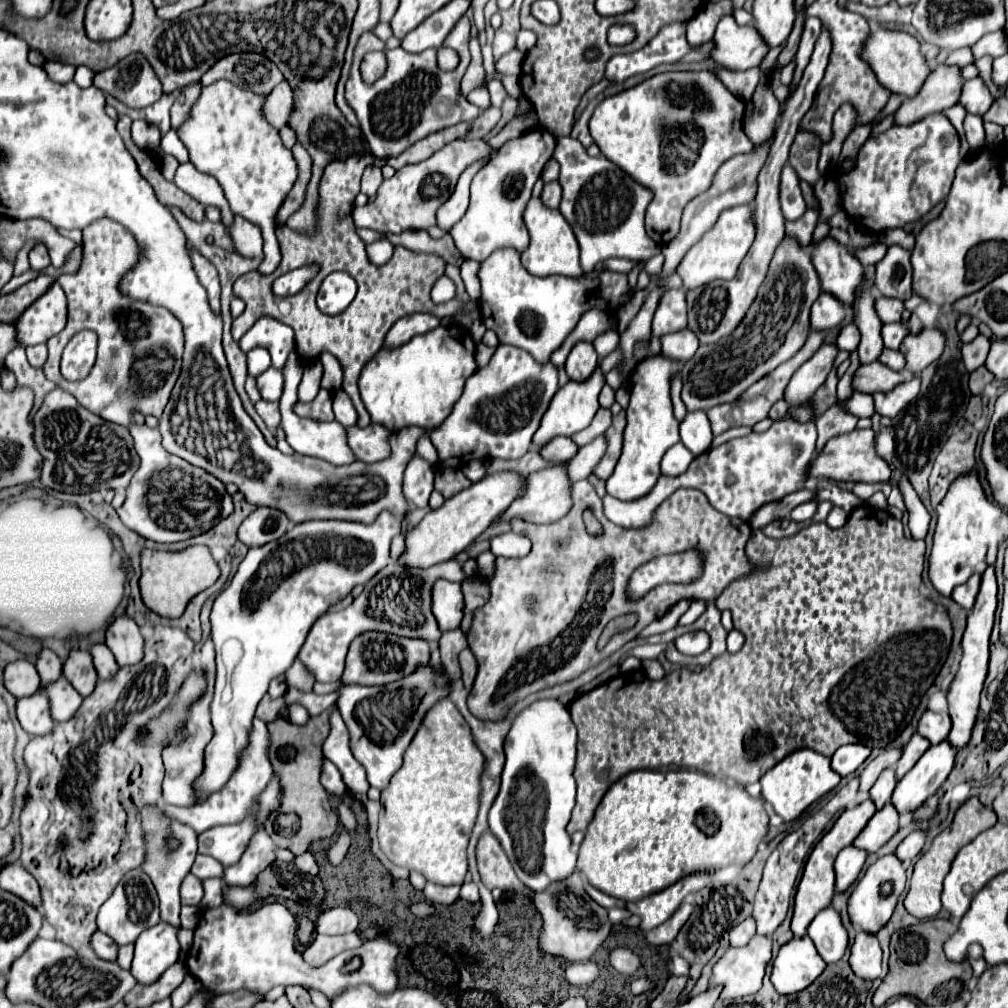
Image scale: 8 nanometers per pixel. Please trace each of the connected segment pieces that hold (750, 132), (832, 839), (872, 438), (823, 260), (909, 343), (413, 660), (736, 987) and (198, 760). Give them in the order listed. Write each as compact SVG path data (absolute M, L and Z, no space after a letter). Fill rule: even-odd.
M764 83L758 85L754 93L754 103L756 103L756 111L744 123L744 131L754 145L758 143L762 145L772 137L772 131L776 129L774 125L778 123L778 117L780 117L780 103L772 95L772 89L764 87Z
M870 799L862 801L854 809L846 809L840 815L840 819L834 823L834 827L818 841L818 845L810 853L808 863L806 863L804 873L802 873L802 879L800 879L800 885L798 885L798 891L796 891L796 899L794 899L794 915L792 915L792 923L790 923L794 937L804 937L810 921L832 903L832 897L834 897L834 859L844 847L852 845L852 841L866 827L866 823L872 819L874 813L876 813L876 807L872 805Z
M854 429L848 435L834 437L826 443L822 453L812 461L812 477L836 479L836 481L862 481L862 483L880 483L888 481L892 475L890 465L876 453L876 433L872 429Z
M830 237L814 247L812 263L820 277L822 291L834 295L846 307L852 307L866 277L862 263Z
M936 327L922 329L920 333L908 333L900 345L900 351L908 359L908 371L920 375L940 353L944 351L944 333Z
M366 631L360 633L356 641L350 643L342 681L358 683L358 685L386 685L390 681L396 681L412 673L412 669L416 669L418 663L428 663L428 657L430 657L430 649L424 639L388 635L382 631Z
M754 935L748 945L734 947L718 959L710 987L724 985L720 999L752 995L762 987L764 969L772 957L770 947L768 937Z
M206 643L202 647L202 655L200 655L200 669L206 677L206 693L192 705L188 717L186 717L186 725L188 729L184 729L180 733L180 743L170 745L164 749L164 767L166 767L166 777L162 783L162 793L164 793L164 801L168 805L180 805L180 807L192 807L198 803L198 795L194 789L196 779L202 775L204 771L204 749L212 739L212 723L210 723L210 701L212 701L212 693L214 693L214 681L216 681L216 663L214 663L214 651L212 645Z

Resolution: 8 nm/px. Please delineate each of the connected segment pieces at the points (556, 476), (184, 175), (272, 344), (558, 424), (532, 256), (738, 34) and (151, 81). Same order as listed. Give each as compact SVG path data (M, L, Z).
M550 467L550 469L542 469L538 473L528 475L526 485L524 485L524 495L516 497L516 501L510 503L510 507L498 517L498 521L512 521L512 519L524 519L524 521L532 521L532 523L552 523L558 521L560 517L564 517L564 513L568 513L570 509L570 481L566 475L566 467Z
M190 161L182 163L176 169L174 175L174 183L188 195L192 195L194 199L198 199L202 205L214 205L222 211L222 223L228 227L232 223L232 211L228 207L228 201L222 195L220 185L210 177L204 175L202 171L198 171Z
M262 317L252 325L252 329L238 341L244 353L262 347L272 355L272 367L284 369L288 355L295 347L294 331L288 325L272 319Z
M600 369L596 373L592 373L592 377L584 383L574 383L574 381L568 381L564 387L558 389L556 397L552 399L552 405L548 407L548 413L544 413L544 421L540 423L538 431L536 431L536 437L532 439L534 447L536 449L542 449L548 441L552 441L554 437L558 435L566 435L566 437L572 437L574 433L582 431L586 425L590 425L594 413L598 411L598 393L604 385L604 377L600 373Z
M530 199L524 223L530 233L530 245L526 251L522 251L522 265L528 273L536 277L548 277L548 275L564 275L564 277L580 277L580 261L578 261L578 241L570 229L568 223L564 223L564 217L556 209L548 209L542 205L540 199Z
M724 16L717 24L712 59L732 71L744 71L760 67L768 53L766 41L751 26L739 26L733 16Z
M130 53L128 57L118 61L114 67L96 73L94 87L102 89L102 91L108 91L110 95L120 99L128 107L136 107L136 109L148 107L150 103L154 103L154 101L158 101L162 97L162 83L156 77L152 65L148 63L148 59L142 53Z

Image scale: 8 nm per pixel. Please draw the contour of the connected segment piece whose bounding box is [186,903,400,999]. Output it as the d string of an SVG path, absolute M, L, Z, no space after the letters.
M222 903L216 909L200 911L198 927L194 931L194 945L186 957L186 965L190 973L202 981L202 985L214 989L218 995L238 989L266 993L276 985L302 985L314 987L332 999L336 993L340 993L340 989L348 985L368 983L378 993L388 993L398 987L396 957L400 949L386 937L370 939L358 949L344 951L326 965L314 969L310 965L304 965L302 955L294 949L294 933L296 919L282 903L266 903L256 913L242 913L240 909Z

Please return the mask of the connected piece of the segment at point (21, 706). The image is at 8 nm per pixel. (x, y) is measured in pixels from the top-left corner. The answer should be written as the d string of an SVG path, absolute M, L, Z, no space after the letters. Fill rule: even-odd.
M36 691L32 697L24 697L16 705L16 715L24 731L32 737L48 735L54 729L54 719L50 715L48 697L44 691Z

